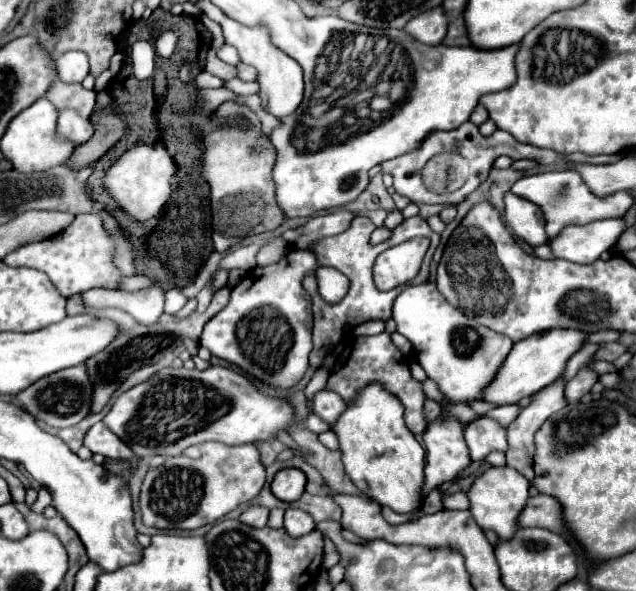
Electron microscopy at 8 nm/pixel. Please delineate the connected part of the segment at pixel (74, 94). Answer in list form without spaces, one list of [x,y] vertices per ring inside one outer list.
[[[55,80],[55,84],[45,94],[45,98],[49,102],[53,102],[53,106],[57,110],[73,108],[81,116],[87,116],[87,118],[91,116],[93,106],[95,106],[95,92],[93,90],[85,90],[81,84],[63,84],[61,80]]]

